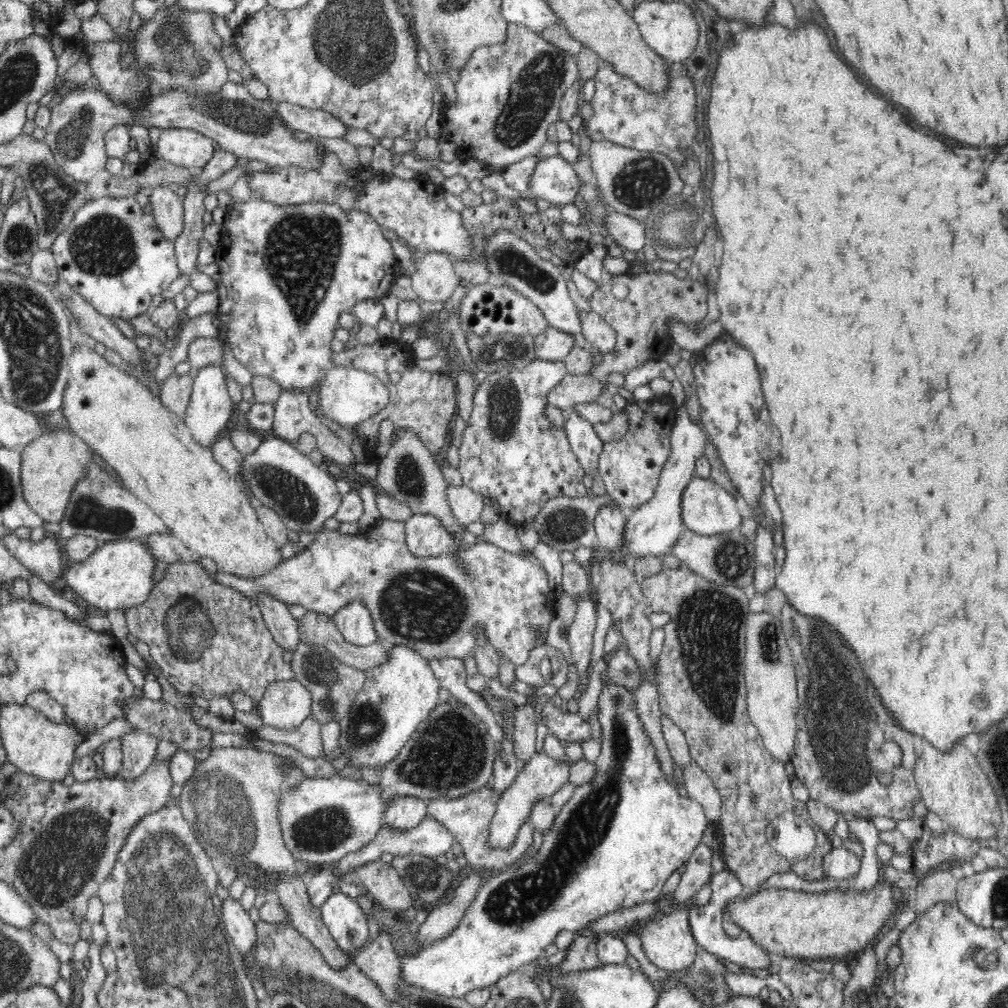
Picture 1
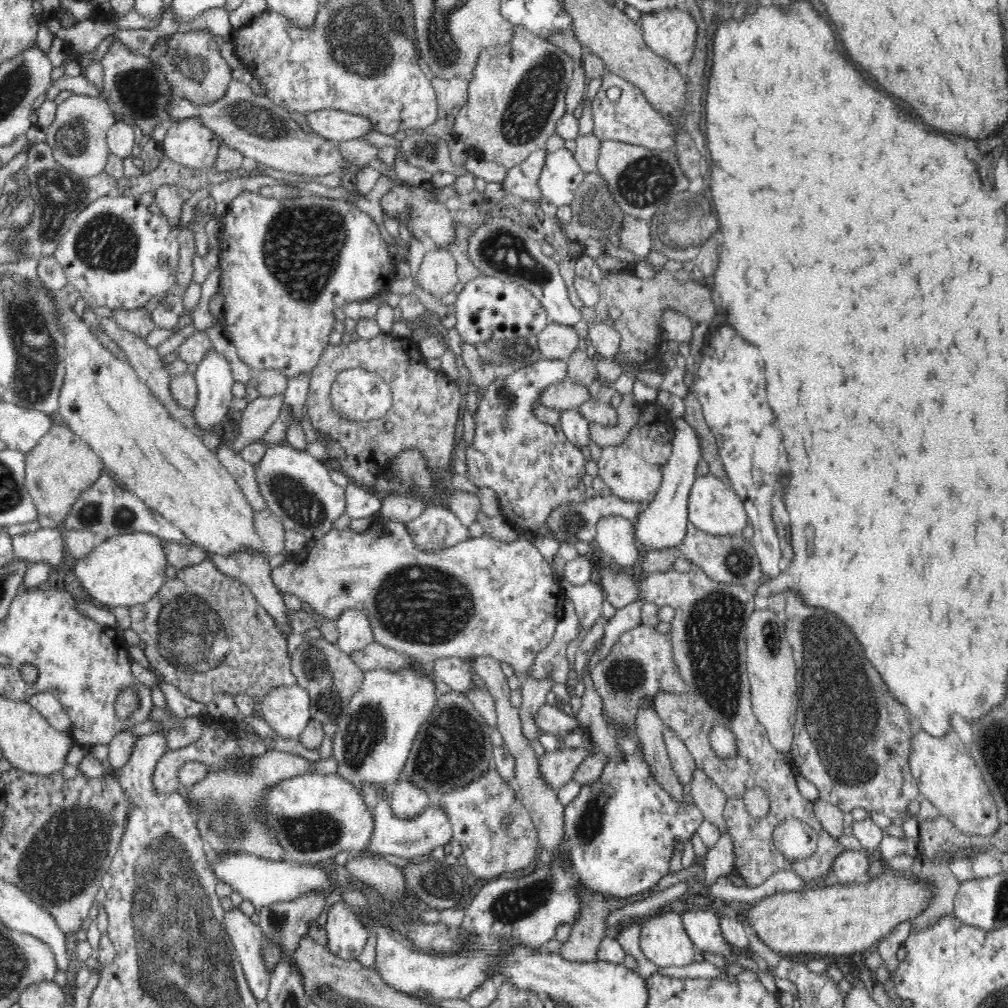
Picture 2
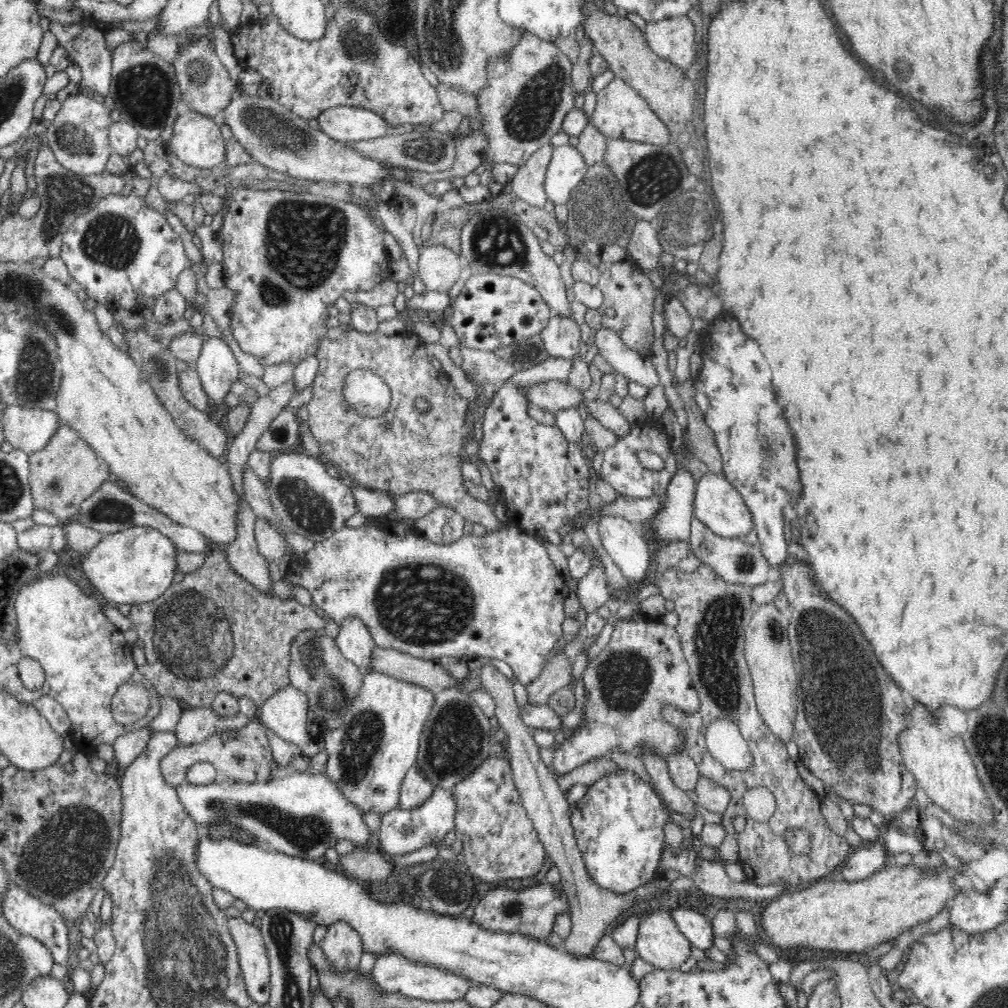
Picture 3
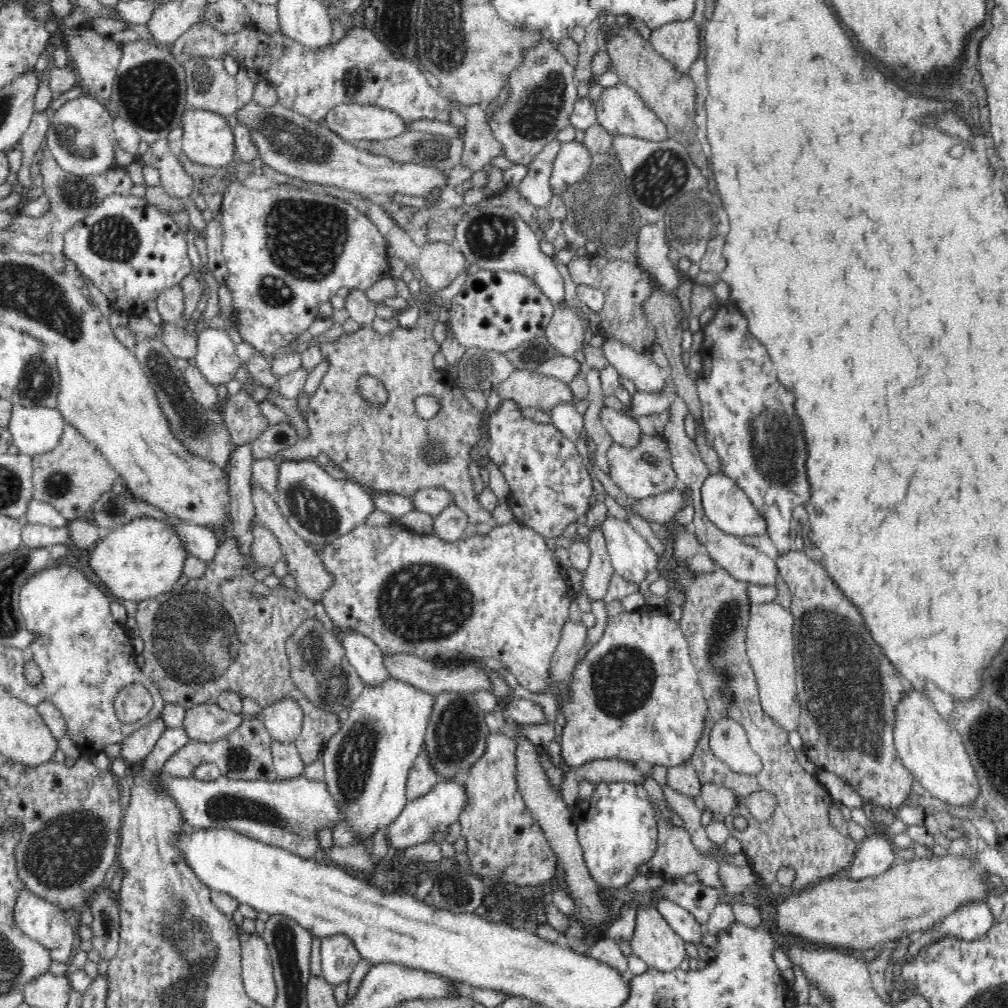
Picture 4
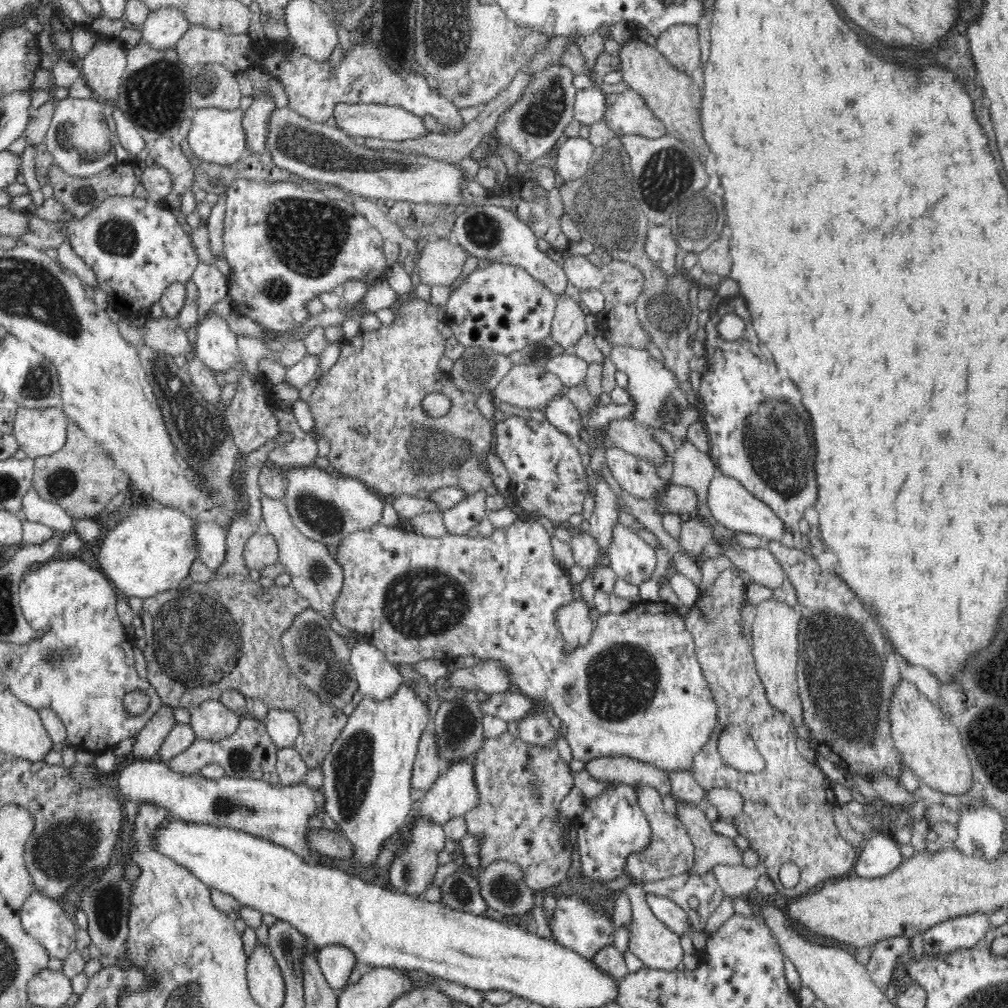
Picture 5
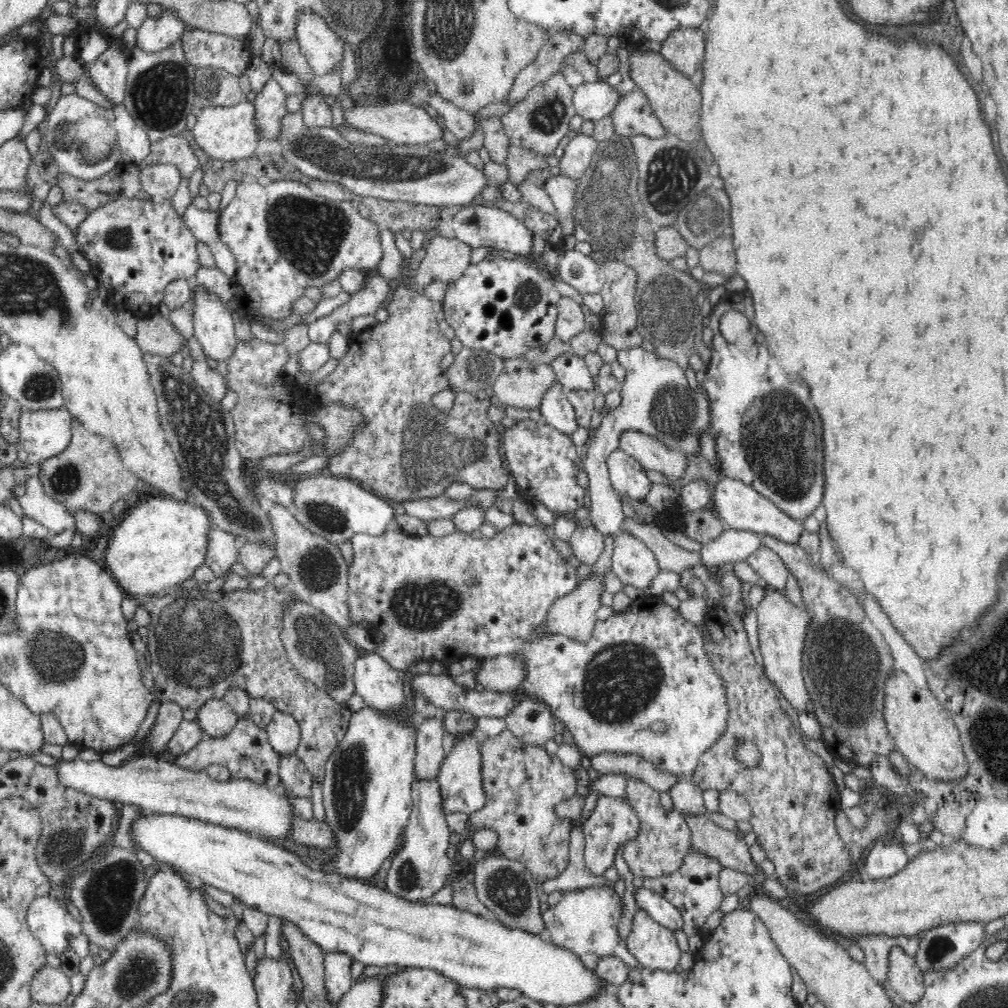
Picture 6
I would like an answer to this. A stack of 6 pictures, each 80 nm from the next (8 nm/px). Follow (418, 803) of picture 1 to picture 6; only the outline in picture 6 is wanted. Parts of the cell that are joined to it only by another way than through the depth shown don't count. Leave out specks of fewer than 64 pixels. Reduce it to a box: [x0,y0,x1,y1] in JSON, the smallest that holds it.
[414,715,444,779]

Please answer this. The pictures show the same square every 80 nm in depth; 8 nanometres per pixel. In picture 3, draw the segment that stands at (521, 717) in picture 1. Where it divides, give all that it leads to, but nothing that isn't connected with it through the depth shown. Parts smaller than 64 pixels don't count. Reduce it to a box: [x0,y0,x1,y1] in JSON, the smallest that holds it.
[526,650,572,703]

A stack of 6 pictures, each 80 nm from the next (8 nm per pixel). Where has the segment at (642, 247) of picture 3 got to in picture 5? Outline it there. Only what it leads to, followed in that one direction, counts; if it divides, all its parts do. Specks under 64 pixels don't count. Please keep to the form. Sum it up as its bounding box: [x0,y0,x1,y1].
[644,224,681,275]

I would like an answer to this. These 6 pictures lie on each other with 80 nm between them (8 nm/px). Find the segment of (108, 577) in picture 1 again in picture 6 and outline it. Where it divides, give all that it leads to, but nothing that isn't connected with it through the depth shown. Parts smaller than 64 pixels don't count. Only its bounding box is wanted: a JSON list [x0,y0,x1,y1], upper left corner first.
[106,496,212,594]

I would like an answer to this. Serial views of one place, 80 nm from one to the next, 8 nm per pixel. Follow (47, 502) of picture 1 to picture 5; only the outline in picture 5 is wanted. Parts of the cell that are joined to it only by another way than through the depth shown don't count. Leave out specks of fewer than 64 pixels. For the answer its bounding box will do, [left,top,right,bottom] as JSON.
[33,422,130,520]

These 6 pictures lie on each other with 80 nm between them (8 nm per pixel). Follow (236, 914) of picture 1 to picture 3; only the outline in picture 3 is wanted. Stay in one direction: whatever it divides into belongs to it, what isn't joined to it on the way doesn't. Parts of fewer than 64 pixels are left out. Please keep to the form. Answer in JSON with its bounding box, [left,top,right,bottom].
[228,917,271,1005]

